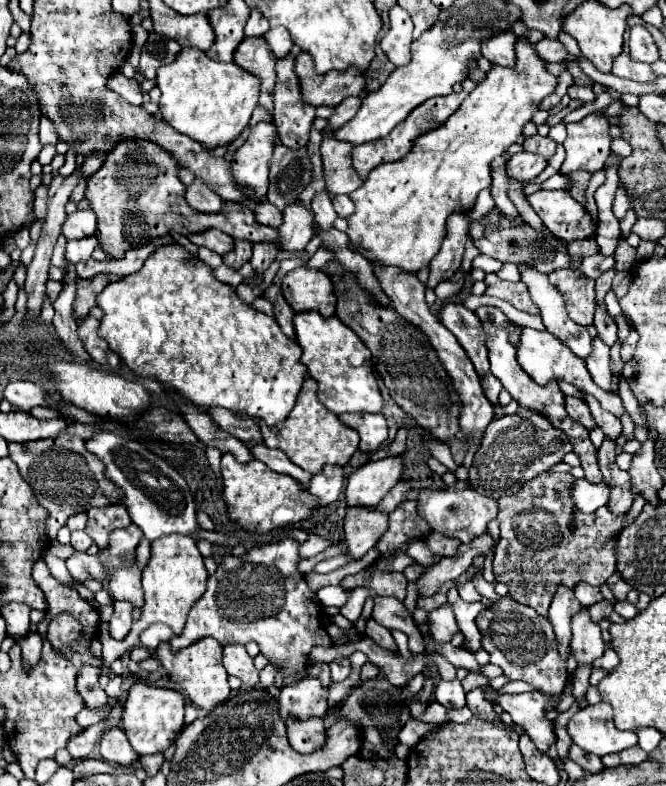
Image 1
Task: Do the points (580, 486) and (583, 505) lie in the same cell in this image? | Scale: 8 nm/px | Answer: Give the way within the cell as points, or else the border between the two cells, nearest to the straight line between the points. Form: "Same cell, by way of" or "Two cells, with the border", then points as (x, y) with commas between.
Same cell, by way of (583, 496)

